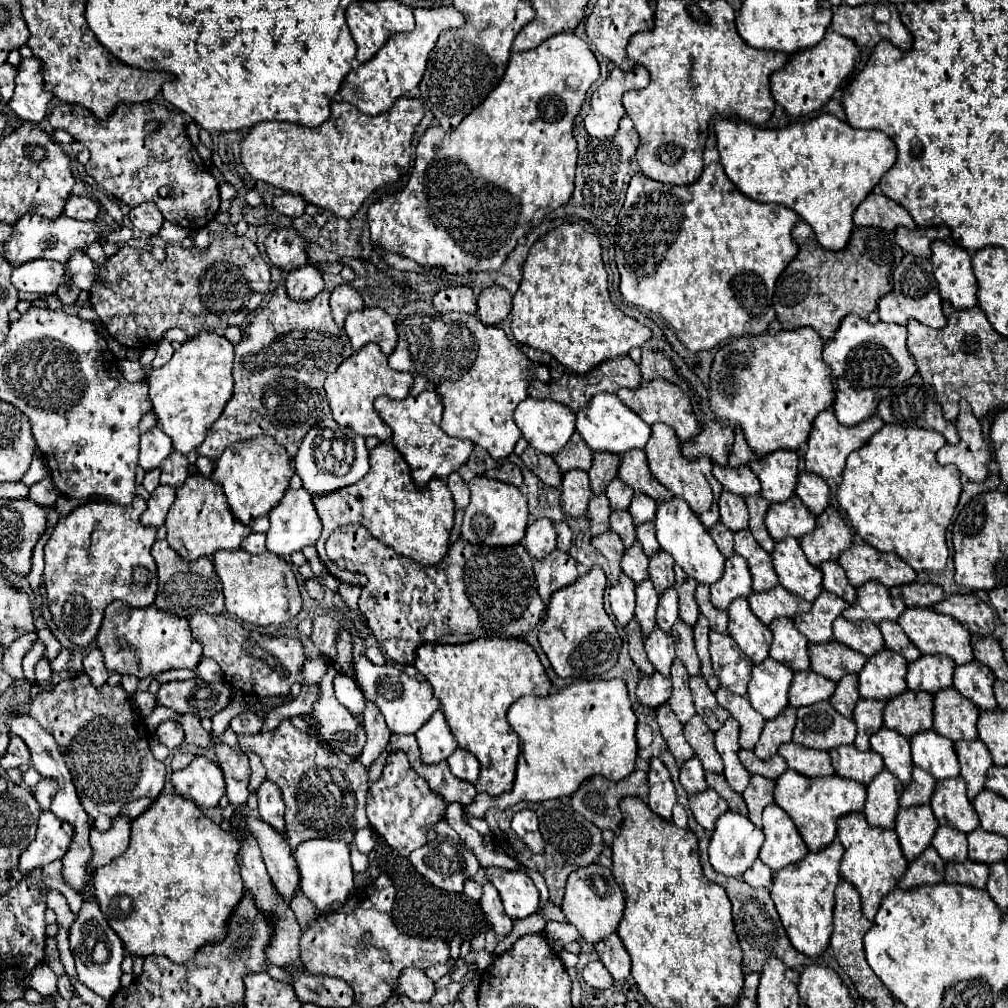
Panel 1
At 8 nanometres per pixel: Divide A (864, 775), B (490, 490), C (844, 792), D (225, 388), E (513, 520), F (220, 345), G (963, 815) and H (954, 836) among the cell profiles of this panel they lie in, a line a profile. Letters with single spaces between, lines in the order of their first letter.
A
B E
C
D F
G
H

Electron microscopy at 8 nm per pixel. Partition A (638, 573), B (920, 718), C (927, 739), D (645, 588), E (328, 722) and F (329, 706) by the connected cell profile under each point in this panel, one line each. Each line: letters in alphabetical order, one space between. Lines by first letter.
A
B
C
D
E F

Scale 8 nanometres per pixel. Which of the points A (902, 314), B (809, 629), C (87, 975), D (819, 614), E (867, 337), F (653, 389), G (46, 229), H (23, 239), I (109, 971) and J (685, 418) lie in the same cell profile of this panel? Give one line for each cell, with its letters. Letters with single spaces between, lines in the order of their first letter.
A
B D
C I
E
F J
G H

